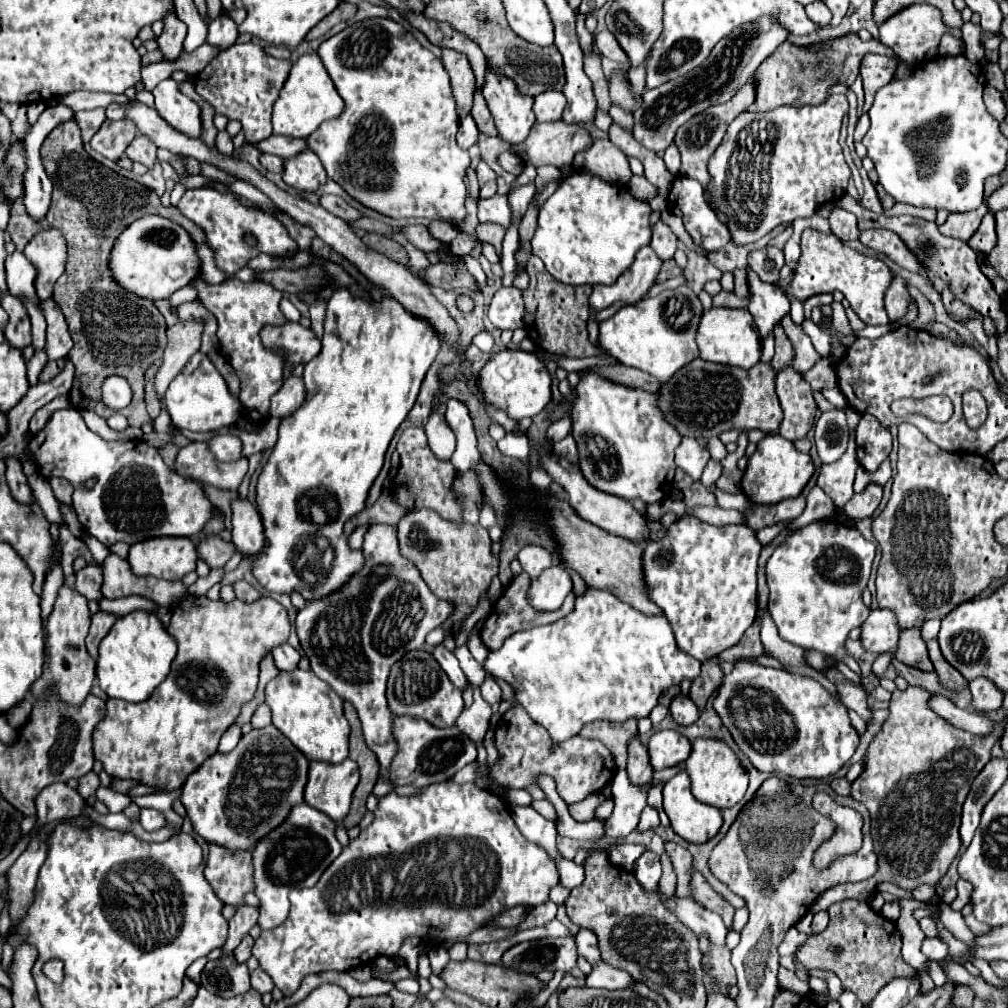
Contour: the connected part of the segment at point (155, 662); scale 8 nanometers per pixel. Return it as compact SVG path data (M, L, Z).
M133 611L129 615L123 615L99 643L99 687L115 699L125 699L129 703L145 701L153 693L153 689L165 681L171 661L175 659L175 653L177 645L155 613Z

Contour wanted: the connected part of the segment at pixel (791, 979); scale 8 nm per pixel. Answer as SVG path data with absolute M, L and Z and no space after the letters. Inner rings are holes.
M782 967L779 969L777 979L778 985L782 989L788 989L803 996L810 991L807 982L801 981L793 972L787 971Z

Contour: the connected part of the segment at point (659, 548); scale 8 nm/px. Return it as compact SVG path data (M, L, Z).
M685 515L667 529L667 537L655 545L645 545L643 573L649 585L649 599L657 603L669 619L677 645L699 661L707 661L735 645L757 613L757 559L761 543L747 525L714 526Z

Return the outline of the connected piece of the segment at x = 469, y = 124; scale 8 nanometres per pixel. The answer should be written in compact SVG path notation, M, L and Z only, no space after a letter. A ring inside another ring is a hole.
M471 115L463 117L463 119L459 121L459 133L457 133L457 143L459 143L459 147L461 147L461 149L469 149L471 145L477 143L477 135L479 135L479 131L477 131L477 125L475 125L473 117L471 117Z

